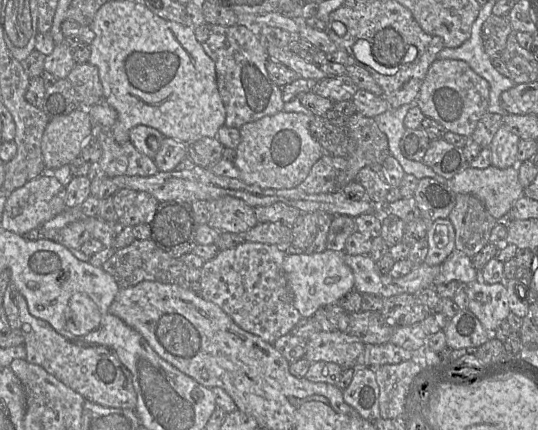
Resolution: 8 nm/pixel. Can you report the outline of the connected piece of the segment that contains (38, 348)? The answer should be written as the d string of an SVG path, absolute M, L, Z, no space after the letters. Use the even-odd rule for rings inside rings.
M20 293L17 306L26 360L29 363L41 366L87 401L109 408L135 410L137 397L132 376L112 350L99 345L88 345L66 339L57 333L48 322L32 316L26 299Z

